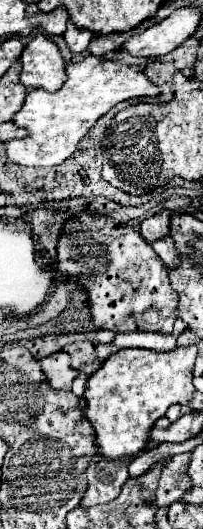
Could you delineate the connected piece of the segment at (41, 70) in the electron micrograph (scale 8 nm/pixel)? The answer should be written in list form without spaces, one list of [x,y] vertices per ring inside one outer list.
[[[36,35],[22,51],[22,85],[34,89],[42,87],[50,93],[58,91],[66,81],[66,63],[56,43],[44,35]]]

